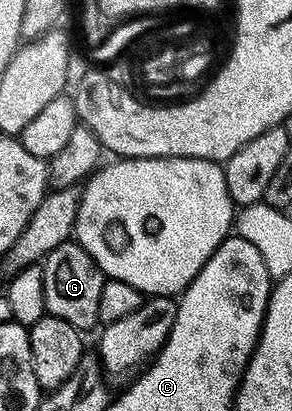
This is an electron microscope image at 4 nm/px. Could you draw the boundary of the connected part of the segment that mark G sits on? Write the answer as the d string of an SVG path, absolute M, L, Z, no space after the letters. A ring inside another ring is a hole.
M68 242L57 246L49 255L44 256L41 267L46 315L61 318L69 322L69 326L80 330L96 327L99 324L101 286L105 277L91 260L91 255L83 251L78 244Z

